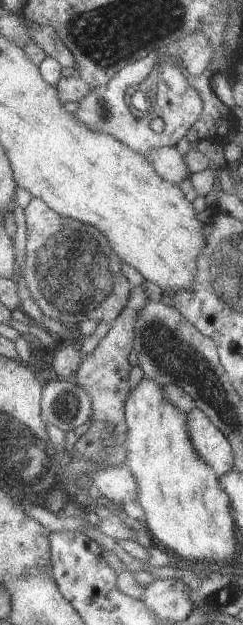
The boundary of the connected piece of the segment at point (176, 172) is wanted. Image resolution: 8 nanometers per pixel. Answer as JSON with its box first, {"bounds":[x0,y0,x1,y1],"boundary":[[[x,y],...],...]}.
{"bounds":[144,146,192,184],"boundary":[[[176,146],[153,149],[144,154],[144,157],[154,166],[160,177],[173,184],[179,184],[192,175],[184,156]]]}

